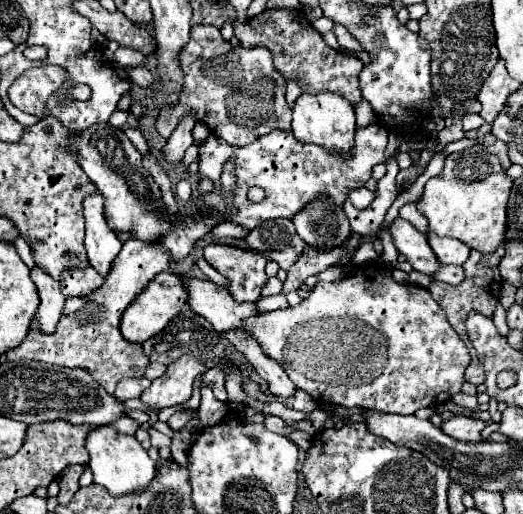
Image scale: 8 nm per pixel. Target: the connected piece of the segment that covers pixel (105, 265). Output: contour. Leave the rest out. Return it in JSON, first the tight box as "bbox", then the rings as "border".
{"bbox":[83,190,123,276],"border":[[[99,190],[91,192],[83,198],[83,212],[85,212],[85,248],[91,266],[99,270],[99,274],[107,276],[113,258],[119,254],[123,242],[107,228],[105,218],[105,200]]]}

